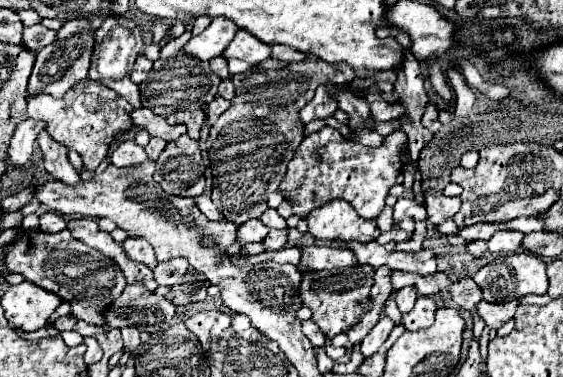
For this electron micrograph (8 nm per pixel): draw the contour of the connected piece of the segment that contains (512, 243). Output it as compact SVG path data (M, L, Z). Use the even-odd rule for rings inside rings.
M496 231L492 239L488 239L490 253L514 253L522 243L522 233L518 231Z

